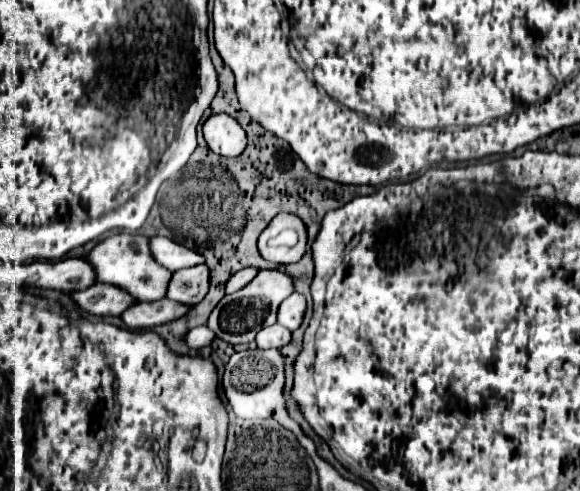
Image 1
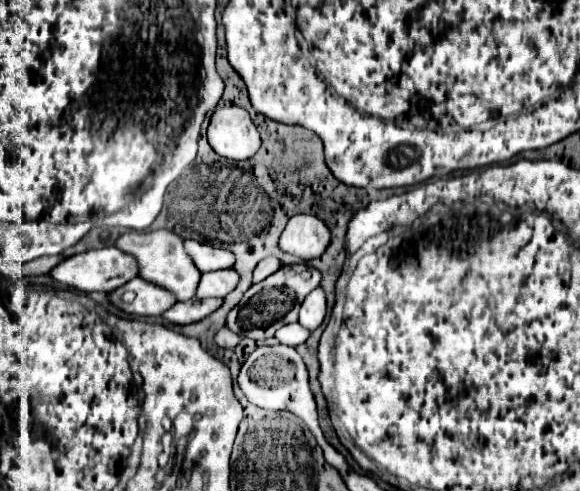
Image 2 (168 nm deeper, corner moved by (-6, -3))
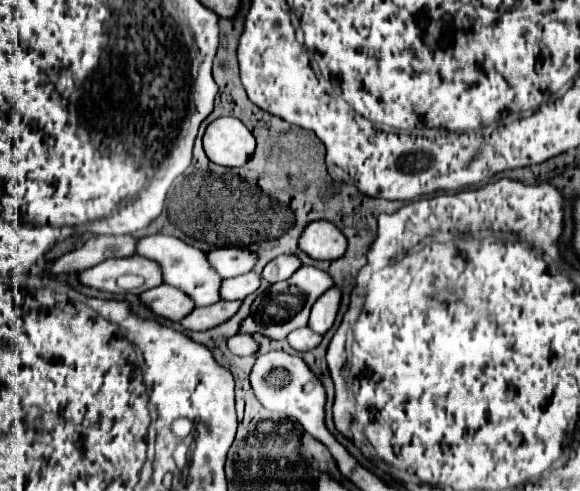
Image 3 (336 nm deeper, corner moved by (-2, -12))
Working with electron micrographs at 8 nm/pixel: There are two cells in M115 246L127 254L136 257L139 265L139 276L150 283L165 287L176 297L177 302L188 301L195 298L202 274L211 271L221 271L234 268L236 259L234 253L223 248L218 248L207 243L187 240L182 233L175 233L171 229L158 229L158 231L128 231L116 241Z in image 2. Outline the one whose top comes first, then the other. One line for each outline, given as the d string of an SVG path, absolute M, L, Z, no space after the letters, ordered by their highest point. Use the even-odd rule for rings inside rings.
M158 229L158 231L128 231L116 241L115 246L127 254L136 257L139 265L139 276L150 283L165 287L176 297L177 302L188 301L195 298L199 287L202 272L189 258L185 251L185 237L182 233L175 233L171 229Z
M185 240L185 251L196 264L200 272L221 271L234 268L236 259L234 253L199 241Z

